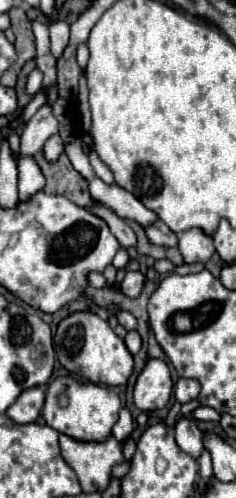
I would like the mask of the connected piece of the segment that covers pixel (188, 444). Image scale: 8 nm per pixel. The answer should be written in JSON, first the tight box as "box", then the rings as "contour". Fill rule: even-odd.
{"box":[174,416,204,460],"contour":[[[182,416],[176,422],[174,430],[176,430],[176,442],[178,442],[178,446],[186,454],[190,454],[194,460],[198,460],[200,454],[202,454],[202,450],[204,450],[204,446],[202,446],[202,432],[200,432],[196,420]]]}

